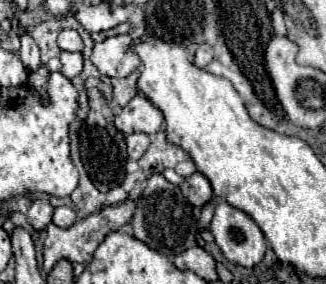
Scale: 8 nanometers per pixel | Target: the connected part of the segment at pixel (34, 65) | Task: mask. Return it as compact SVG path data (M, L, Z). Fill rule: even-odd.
M29 31L21 33L21 49L19 49L19 57L25 63L27 71L35 71L41 67L41 59L39 59L39 47L35 43L35 39L29 35Z

